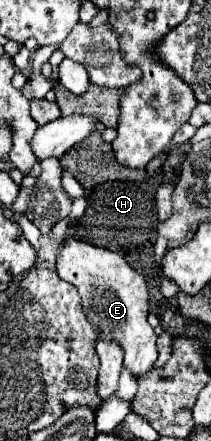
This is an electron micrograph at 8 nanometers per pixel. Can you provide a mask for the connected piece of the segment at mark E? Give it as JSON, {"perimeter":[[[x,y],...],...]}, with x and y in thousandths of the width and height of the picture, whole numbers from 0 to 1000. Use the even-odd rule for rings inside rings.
{"perimeter":[[[318,542],[289,551],[270,574],[270,619],[289,633],[365,651],[393,678],[412,723],[431,732],[460,732],[469,760],[498,769],[545,769],[583,787],[583,828],[611,832],[640,855],[725,841],[725,823],[744,814],[744,760],[725,741],[697,732],[706,664],[687,628],[630,615],[564,574],[365,542]]]}

